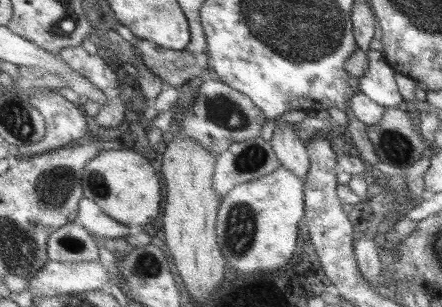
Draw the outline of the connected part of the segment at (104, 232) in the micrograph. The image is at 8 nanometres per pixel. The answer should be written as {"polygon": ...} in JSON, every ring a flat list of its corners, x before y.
{"polygon":[[89,197,81,203,80,215,76,222,98,238,119,239,129,235,131,231,127,225,107,214,95,200]]}

